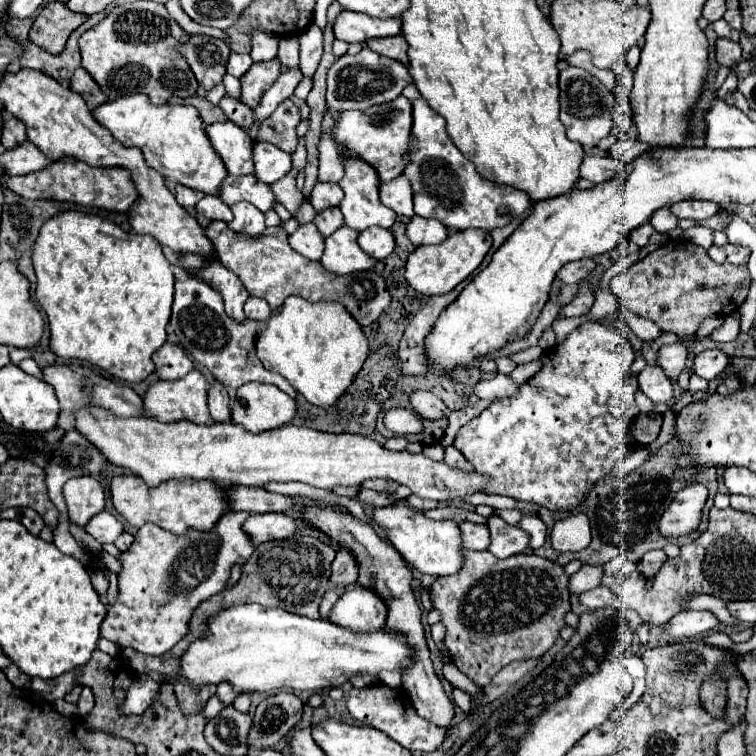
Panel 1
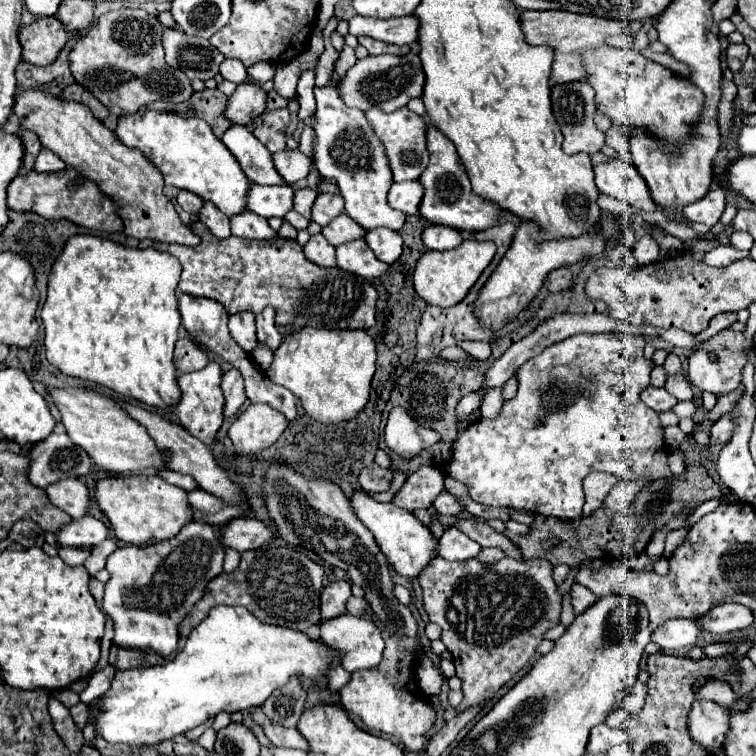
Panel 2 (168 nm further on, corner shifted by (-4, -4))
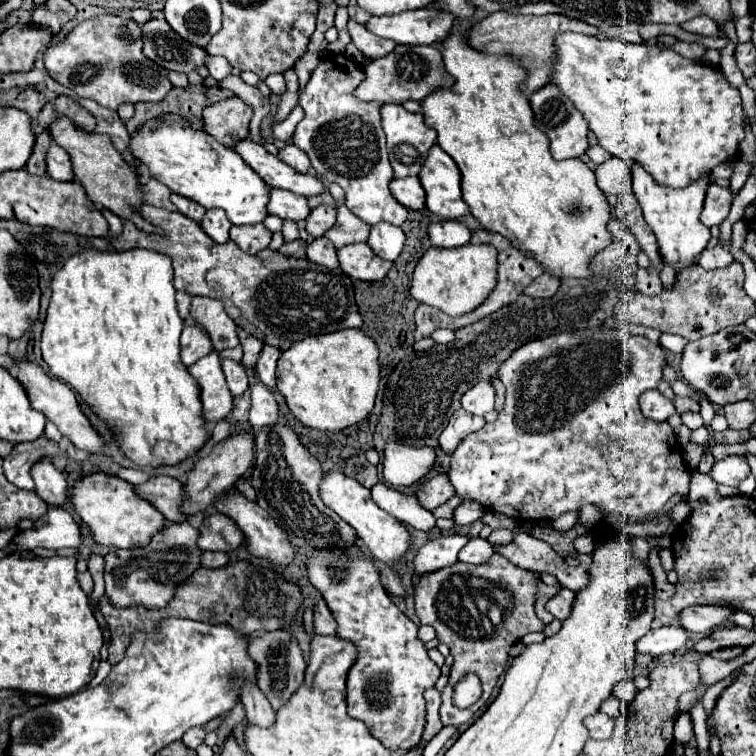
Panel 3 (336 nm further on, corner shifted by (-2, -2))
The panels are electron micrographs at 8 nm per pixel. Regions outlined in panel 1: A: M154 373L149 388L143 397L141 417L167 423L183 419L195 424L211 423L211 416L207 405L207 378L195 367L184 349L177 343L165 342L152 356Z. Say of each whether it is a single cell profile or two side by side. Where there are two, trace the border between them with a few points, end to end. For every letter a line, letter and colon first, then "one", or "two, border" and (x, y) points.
A: two, border (195, 368), (178, 379), (154, 380)

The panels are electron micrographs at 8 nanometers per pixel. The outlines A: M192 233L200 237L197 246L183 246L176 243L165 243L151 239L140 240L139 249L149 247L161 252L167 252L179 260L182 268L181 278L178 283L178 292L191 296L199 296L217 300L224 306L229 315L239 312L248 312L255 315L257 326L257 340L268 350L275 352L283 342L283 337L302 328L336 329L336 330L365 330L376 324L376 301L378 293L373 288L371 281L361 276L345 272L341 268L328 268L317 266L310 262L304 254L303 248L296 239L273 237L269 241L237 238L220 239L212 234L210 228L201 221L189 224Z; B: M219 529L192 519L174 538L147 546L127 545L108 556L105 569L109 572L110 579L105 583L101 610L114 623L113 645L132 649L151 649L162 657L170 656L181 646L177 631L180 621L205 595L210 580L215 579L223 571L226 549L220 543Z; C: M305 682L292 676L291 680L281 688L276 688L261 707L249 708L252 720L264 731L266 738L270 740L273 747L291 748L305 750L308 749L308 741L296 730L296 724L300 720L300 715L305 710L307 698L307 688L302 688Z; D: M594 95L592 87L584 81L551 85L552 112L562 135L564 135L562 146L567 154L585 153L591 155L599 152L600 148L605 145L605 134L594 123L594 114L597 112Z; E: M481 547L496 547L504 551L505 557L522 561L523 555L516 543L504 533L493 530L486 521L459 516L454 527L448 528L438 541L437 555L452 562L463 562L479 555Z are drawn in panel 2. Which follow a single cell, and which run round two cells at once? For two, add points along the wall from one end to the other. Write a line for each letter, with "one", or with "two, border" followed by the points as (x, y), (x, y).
A: two, border (255, 315), (269, 305), (274, 310), (275, 328), (282, 337)
B: one
C: two, border (261, 707), (263, 713), (274, 723), (295, 727)
D: one
E: two, border (454, 527), (458, 527), (481, 546)

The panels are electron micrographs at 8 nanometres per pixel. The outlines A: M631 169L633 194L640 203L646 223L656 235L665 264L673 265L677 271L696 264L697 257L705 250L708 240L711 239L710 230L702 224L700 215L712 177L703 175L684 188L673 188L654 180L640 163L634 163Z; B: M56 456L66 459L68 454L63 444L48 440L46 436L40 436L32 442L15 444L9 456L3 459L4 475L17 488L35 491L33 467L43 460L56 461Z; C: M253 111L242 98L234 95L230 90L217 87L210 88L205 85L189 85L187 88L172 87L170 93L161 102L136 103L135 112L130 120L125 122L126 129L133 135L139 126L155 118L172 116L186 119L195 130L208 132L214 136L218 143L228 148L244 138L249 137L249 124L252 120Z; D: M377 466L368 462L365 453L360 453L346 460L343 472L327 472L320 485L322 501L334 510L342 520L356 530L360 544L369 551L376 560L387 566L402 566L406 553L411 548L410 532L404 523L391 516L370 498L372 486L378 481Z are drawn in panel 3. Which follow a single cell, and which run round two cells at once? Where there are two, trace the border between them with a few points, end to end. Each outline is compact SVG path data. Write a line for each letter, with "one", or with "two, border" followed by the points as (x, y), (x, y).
A: one
B: one
C: two, border (234, 95), (211, 103), (202, 112), (203, 128)
D: two, border (342, 473), (352, 477), (369, 489)

